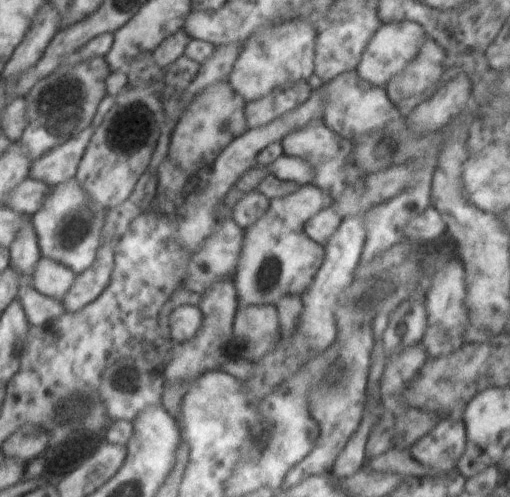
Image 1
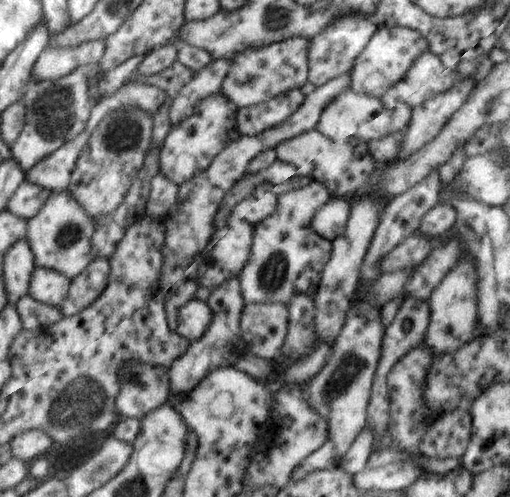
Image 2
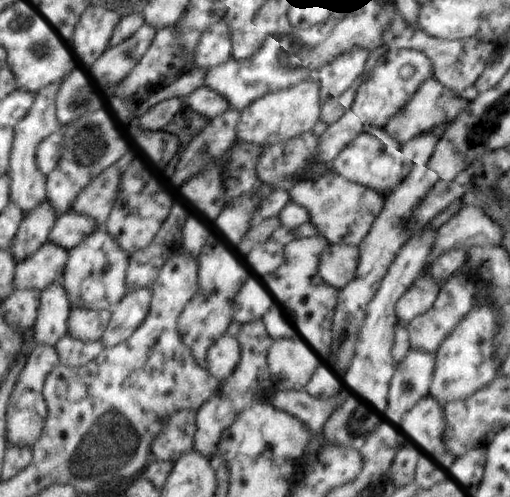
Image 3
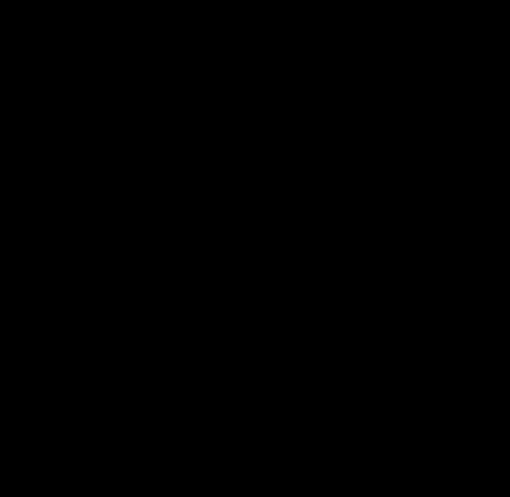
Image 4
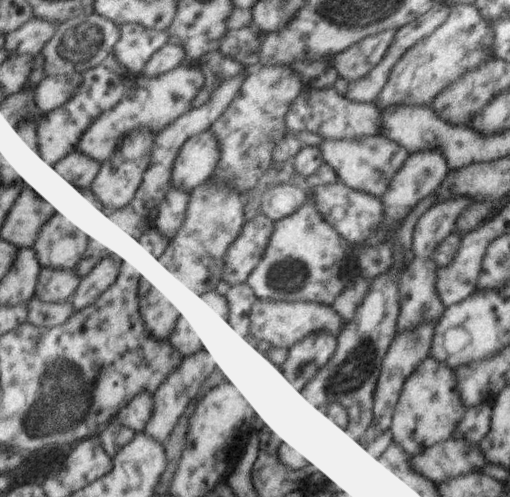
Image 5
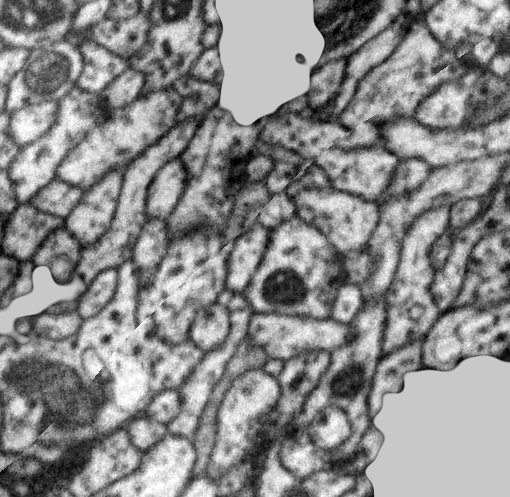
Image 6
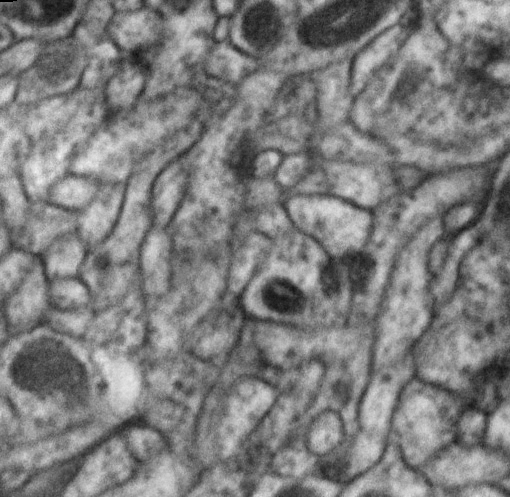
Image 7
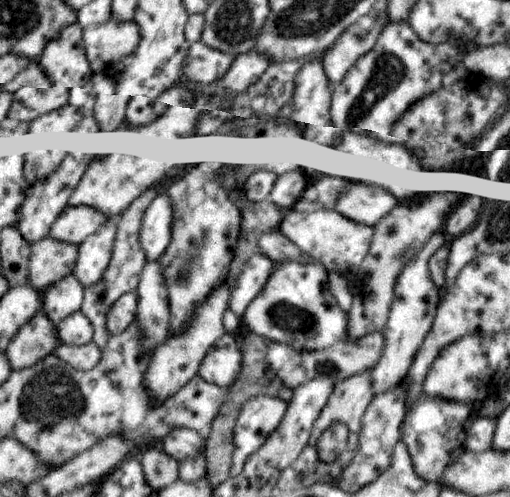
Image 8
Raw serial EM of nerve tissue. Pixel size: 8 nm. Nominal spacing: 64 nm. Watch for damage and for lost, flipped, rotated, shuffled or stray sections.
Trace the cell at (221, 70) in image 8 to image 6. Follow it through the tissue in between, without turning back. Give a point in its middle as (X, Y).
(215, 65)

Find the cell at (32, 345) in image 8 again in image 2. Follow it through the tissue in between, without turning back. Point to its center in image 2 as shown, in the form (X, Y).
(19, 263)

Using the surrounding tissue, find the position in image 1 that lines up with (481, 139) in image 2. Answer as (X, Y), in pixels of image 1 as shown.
(475, 144)

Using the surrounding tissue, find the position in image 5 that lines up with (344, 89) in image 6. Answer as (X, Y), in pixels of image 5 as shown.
(382, 71)

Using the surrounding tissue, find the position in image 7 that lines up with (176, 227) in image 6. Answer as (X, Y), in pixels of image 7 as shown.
(183, 221)

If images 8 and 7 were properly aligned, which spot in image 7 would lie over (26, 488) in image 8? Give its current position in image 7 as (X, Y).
(17, 455)

